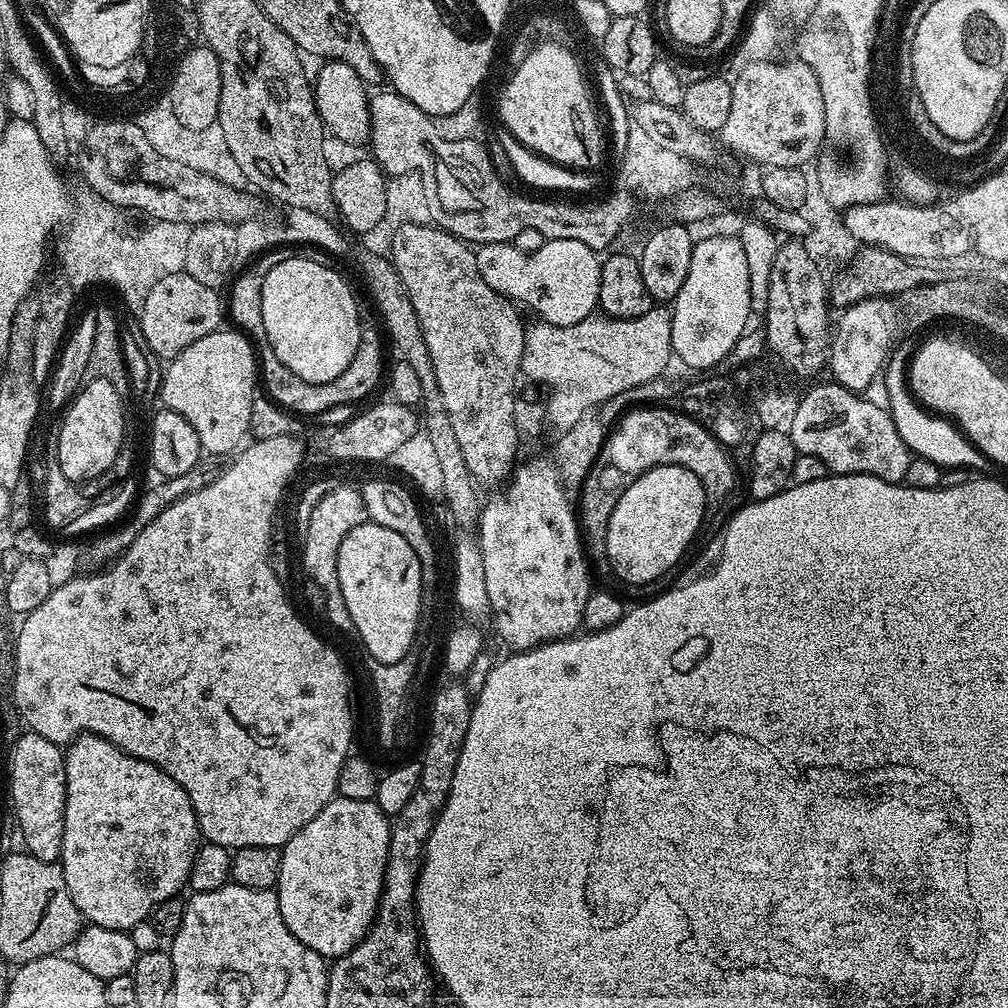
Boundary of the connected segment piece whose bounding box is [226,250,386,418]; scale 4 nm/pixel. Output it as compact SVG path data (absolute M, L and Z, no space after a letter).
M268 250L256 256L231 281L226 292L227 315L230 320L236 323L233 325L252 342L258 361L258 376L262 381L263 391L281 409L300 418L316 416L319 412L328 412L331 408L340 408L343 404L356 404L359 400L366 399L379 384L381 387L382 377L386 372L384 352L380 348L360 347L354 354L350 366L346 366L346 370L342 370L342 374L338 374L338 378L334 378L334 382L322 382L321 384L306 382L302 378L298 378L298 374L294 374L294 370L282 366L278 354L274 354L274 346L270 346L270 338L266 338L266 330L260 322L260 287L266 278L266 274L270 274L270 270L274 270L274 266L278 262L282 262L284 257L285 253L280 252L280 250Z

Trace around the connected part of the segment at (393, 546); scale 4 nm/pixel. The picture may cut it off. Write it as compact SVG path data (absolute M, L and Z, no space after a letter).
M371 522L354 526L354 530L342 538L342 546L338 546L338 586L342 586L342 598L346 598L346 609L350 610L350 618L361 636L365 653L378 663L398 662L410 650L414 640L424 590L418 554L414 554L410 542L386 526Z

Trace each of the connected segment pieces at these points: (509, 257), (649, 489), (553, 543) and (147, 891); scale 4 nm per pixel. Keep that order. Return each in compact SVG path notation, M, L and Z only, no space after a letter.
M552 239L543 241L541 245L532 254L528 254L511 241L481 244L475 249L478 272L494 291L502 293L515 303L528 304L541 315L539 317L543 323L558 326L577 325L578 322L584 321L586 317L590 316L599 305L601 259L592 248L574 239Z
M658 466L631 481L618 498L606 530L606 556L615 578L624 580L625 585L652 586L659 576L666 575L691 546L692 539L704 520L704 504L706 505L706 497L702 482L682 466Z
M535 460L528 468L516 467L516 484L483 501L480 509L478 543L486 570L486 594L491 615L496 615L496 632L509 644L509 649L527 652L539 644L573 635L583 625L583 610L594 585L588 581L589 557L582 539L577 512L568 512L564 492L556 484L556 472L544 460Z
M93 732L83 733L67 745L64 765L66 766L66 814L64 815L64 833L62 834L62 854L58 863L64 870L70 898L74 898L74 906L88 924L97 924L110 930L128 932L138 922L149 919L159 904L166 902L171 896L180 896L185 891L190 866L194 862L194 854L202 843L194 806L190 802L186 790L182 790L182 786L178 786L178 782L174 782L174 778L170 778L170 774L163 772L156 764L139 760L138 757L123 752L118 746L114 746L106 738L95 736Z

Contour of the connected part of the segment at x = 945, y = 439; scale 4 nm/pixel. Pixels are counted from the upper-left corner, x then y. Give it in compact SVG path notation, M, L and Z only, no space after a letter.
M905 344L893 350L882 374L888 398L886 406L898 428L898 434L902 436L902 440L906 442L913 455L925 457L941 468L981 470L980 468L988 464L987 456L961 432L959 427L950 420L924 409L913 396L908 383L908 366L913 352L914 346Z

